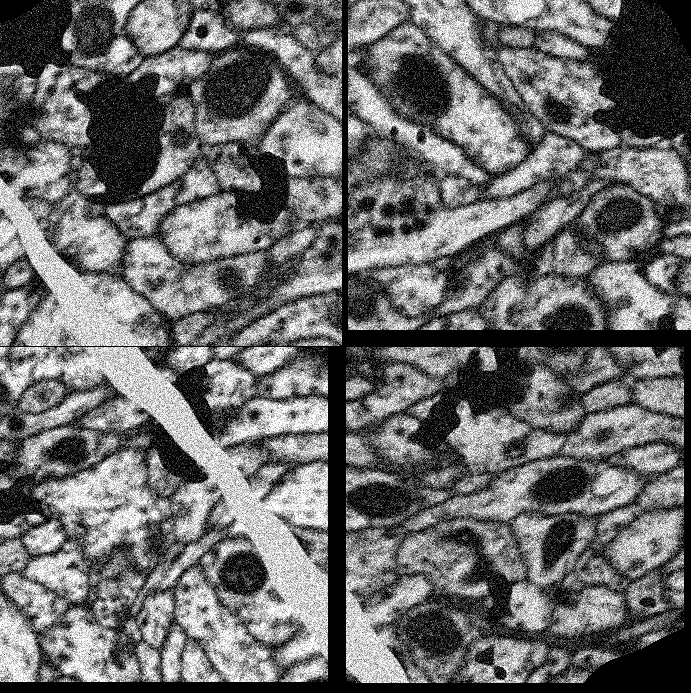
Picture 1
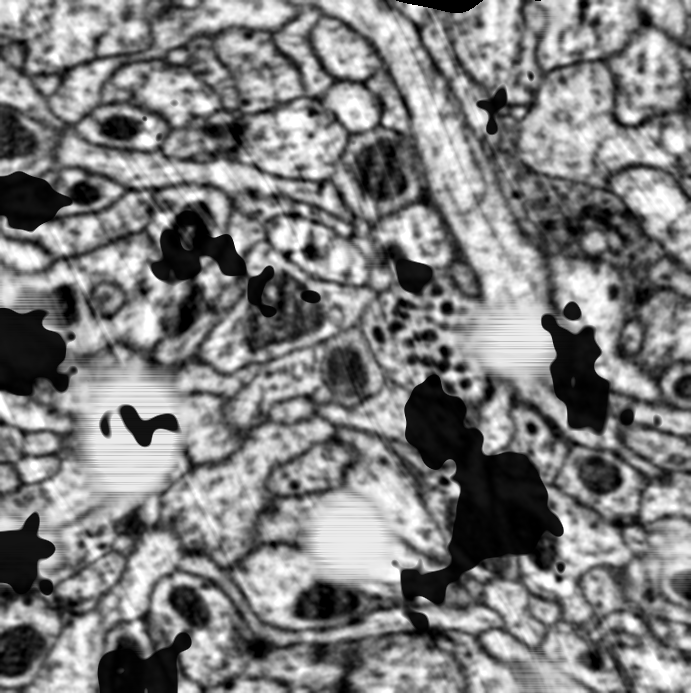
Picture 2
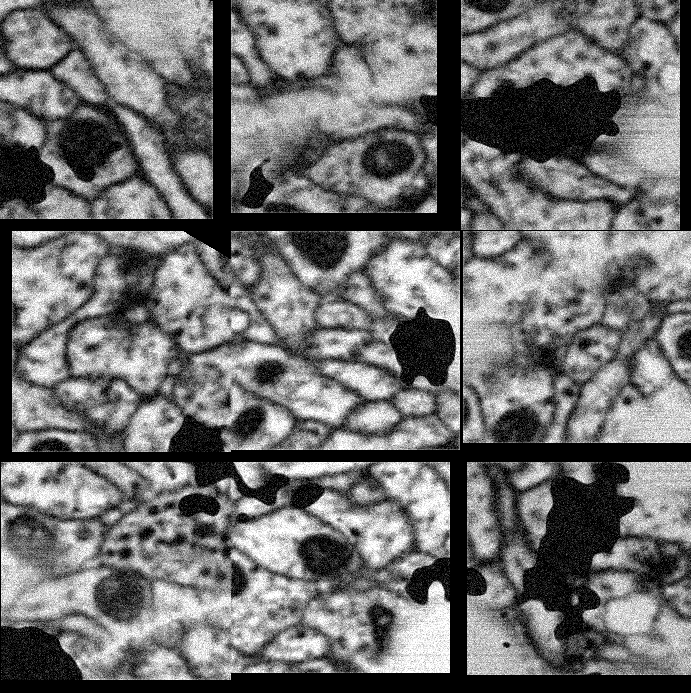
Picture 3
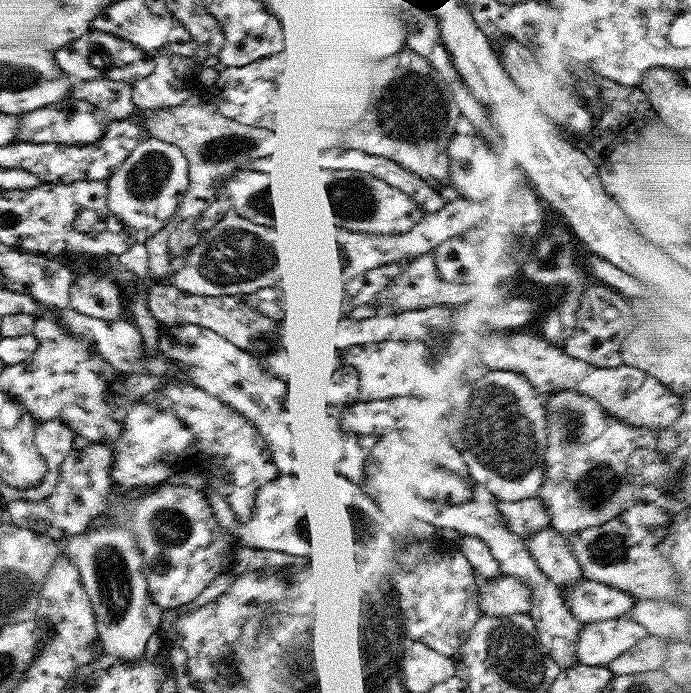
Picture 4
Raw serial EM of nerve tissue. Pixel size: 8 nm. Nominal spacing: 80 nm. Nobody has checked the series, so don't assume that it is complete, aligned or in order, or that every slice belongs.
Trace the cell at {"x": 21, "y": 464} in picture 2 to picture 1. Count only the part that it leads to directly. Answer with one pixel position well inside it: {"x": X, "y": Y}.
{"x": 45, "y": 538}

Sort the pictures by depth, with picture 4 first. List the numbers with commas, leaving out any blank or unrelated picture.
4, 2, 3, 1

